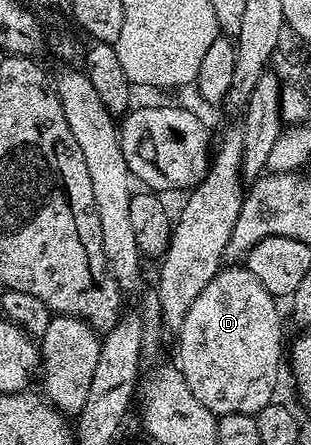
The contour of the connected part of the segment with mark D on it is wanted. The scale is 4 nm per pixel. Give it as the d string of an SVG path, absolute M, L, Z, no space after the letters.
M233 263L228 267L222 267L215 275L215 279L211 279L211 283L207 283L207 287L203 287L203 291L199 291L199 299L195 299L195 303L191 303L191 311L187 311L180 329L176 330L178 361L176 364L180 368L183 379L187 383L187 387L191 387L191 395L195 395L195 399L199 399L199 403L203 403L203 407L207 407L218 417L223 415L256 415L259 411L263 411L263 407L274 404L273 388L276 385L278 373L282 372L283 369L283 365L281 365L281 357L283 361L281 313L277 310L277 305L278 302L269 294L267 287L263 287L263 283L259 283L259 279L255 279L255 275L251 275L248 267Z

